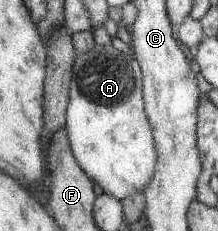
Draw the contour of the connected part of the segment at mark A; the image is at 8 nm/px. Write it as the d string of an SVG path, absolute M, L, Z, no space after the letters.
M95 44L90 53L77 54L77 60L73 64L69 106L65 120L73 154L87 175L104 191L113 194L119 200L133 196L141 190L145 191L155 174L157 150L153 127L146 114L143 82L142 66L131 48L127 52L121 52L112 44L109 46Z

